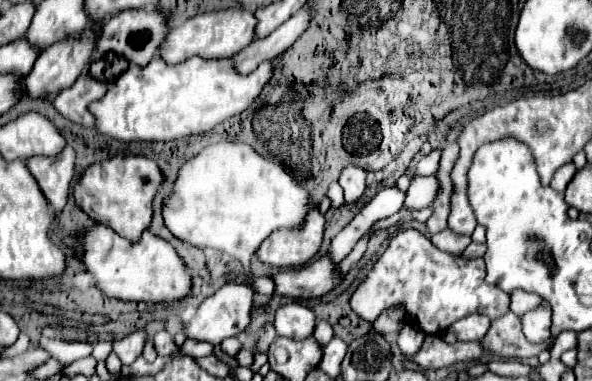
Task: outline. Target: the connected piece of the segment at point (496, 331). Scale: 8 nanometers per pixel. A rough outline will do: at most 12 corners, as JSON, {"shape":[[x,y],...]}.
{"shape":[[509,312],[479,342],[485,354],[539,356],[551,342],[533,346],[521,316]]}

